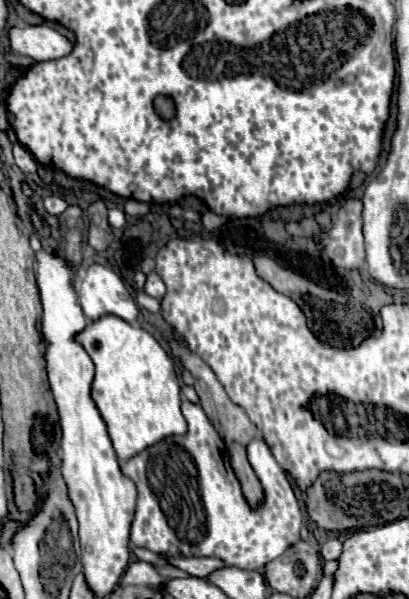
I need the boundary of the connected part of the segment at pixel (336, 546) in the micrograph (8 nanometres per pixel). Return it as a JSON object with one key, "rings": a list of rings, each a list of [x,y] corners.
{"rings":[[[328,540],[326,544],[322,544],[322,548],[320,548],[320,556],[322,556],[322,560],[336,560],[338,556],[340,556],[340,552],[342,552],[342,542],[340,540]]]}

